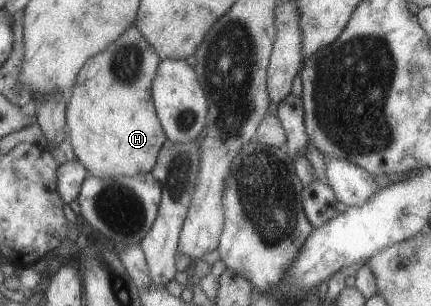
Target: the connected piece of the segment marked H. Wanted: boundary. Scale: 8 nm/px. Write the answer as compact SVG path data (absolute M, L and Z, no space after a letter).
M134 25L106 47L105 51L94 55L93 59L89 58L81 68L66 107L66 127L76 159L83 164L89 175L98 178L136 176L150 172L157 163L160 149L168 140L151 93L160 60L157 51Z

